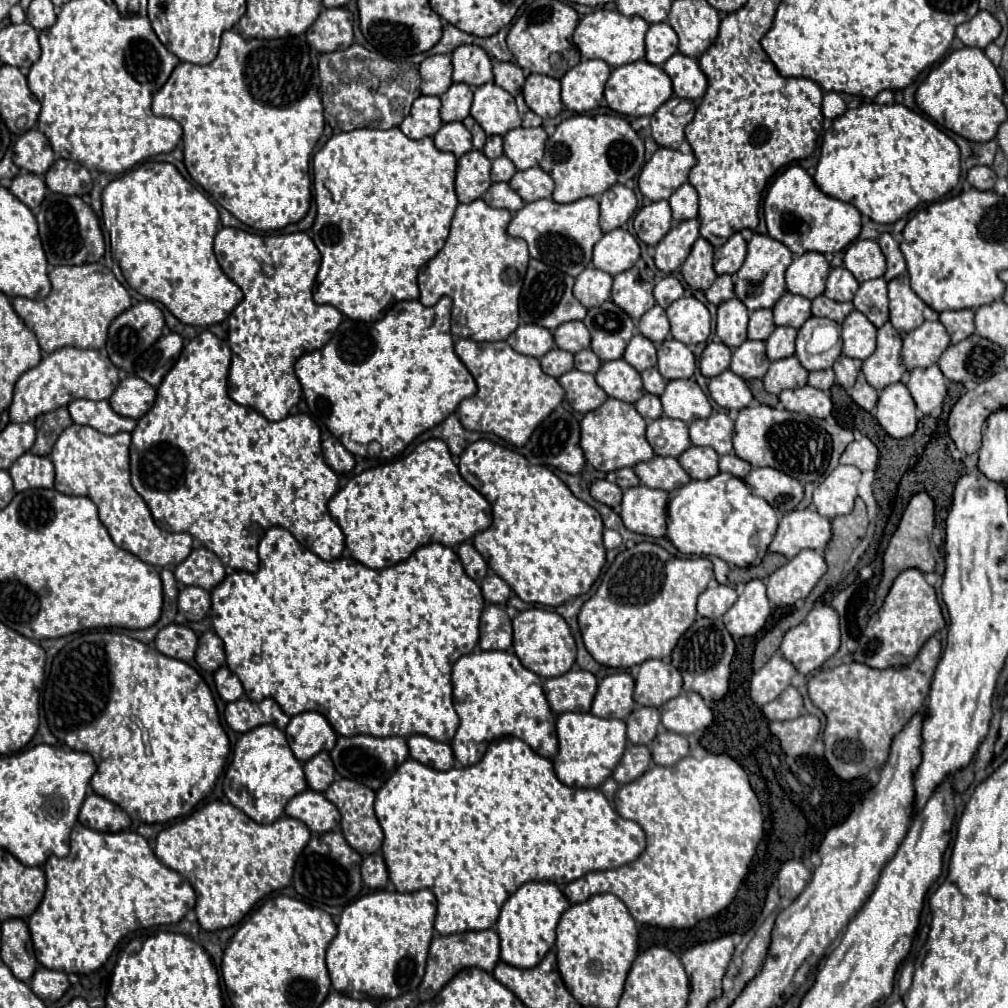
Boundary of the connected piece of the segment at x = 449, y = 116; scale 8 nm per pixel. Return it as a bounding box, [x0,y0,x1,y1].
[440,84,472,122]

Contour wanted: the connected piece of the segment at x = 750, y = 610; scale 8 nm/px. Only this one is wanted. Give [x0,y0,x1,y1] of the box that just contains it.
[724,580,770,638]

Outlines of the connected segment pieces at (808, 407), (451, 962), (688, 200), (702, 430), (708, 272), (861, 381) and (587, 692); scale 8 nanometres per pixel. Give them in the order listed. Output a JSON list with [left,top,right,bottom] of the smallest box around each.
[[780,386,832,418],[418,930,500,1002],[670,184,698,222],[690,412,734,456],[682,238,718,290],[850,374,878,412],[544,670,596,714]]

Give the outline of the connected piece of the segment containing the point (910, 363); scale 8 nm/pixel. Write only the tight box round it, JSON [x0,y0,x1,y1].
[902,320,950,370]

